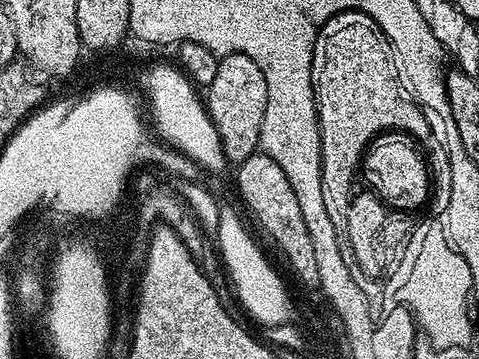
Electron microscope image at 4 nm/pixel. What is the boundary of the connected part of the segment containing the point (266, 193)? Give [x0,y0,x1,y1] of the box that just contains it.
[235,151,317,287]

